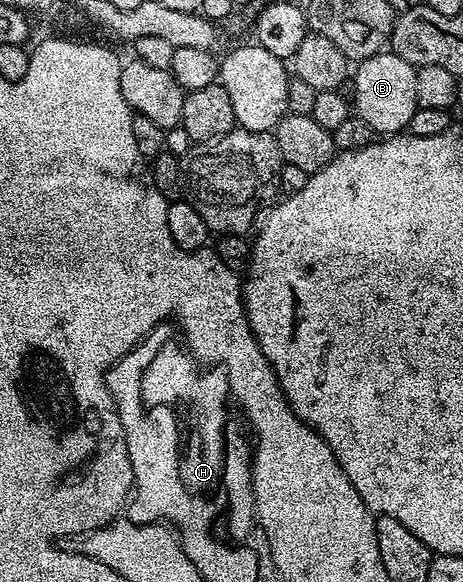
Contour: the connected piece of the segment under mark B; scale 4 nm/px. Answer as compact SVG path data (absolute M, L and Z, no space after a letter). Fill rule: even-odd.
M381 52L369 58L359 59L350 78L350 102L354 114L369 125L376 136L395 136L407 131L410 116L414 116L416 105L417 67L406 64L396 54Z

